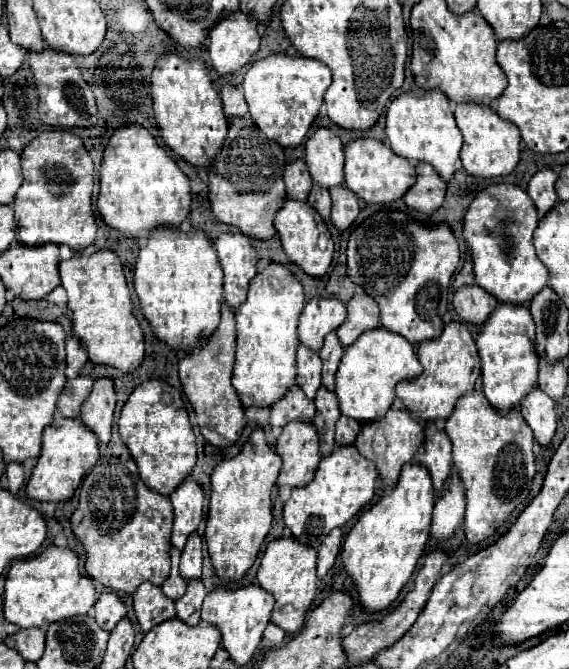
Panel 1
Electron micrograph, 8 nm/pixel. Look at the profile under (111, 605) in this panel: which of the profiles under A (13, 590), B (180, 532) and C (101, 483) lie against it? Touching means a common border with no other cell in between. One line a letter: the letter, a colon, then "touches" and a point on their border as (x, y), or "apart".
A: touches (95, 601)
B: apart
C: touches (112, 590)

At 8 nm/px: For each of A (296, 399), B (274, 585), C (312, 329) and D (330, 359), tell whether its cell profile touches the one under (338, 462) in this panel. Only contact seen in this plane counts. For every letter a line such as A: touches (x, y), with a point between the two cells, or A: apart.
A: apart
B: touches (303, 543)
C: apart
D: apart

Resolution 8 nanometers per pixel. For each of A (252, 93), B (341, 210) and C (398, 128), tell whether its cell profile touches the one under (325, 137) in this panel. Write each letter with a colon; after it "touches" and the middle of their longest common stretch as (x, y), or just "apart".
A: touches (307, 134)
B: touches (335, 186)
C: apart

